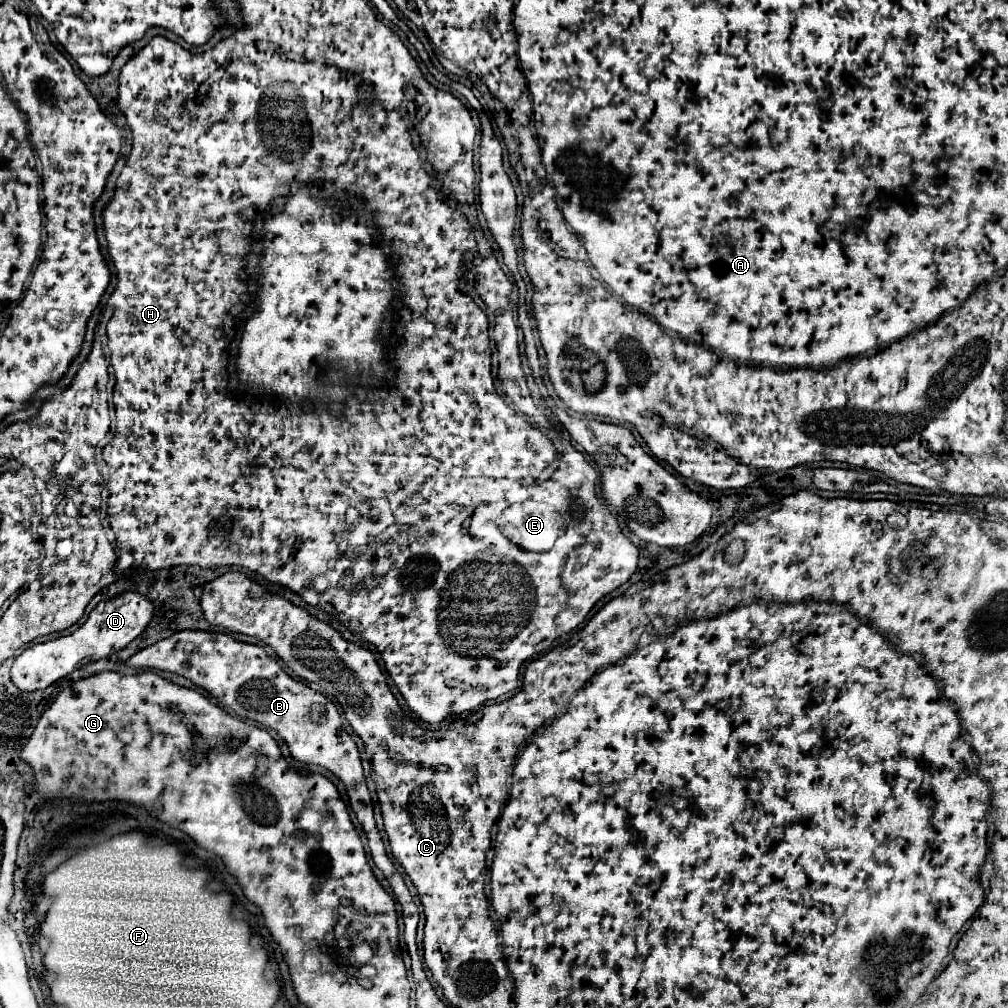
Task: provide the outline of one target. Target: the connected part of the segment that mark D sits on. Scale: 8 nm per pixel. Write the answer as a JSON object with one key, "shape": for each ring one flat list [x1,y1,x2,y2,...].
{"shape":[[135,591,121,593,113,599,103,599,97,603,97,607,89,613,87,621,75,629,69,635,61,635,57,639,51,639,47,643,37,643,27,647,13,663,11,667,11,681,21,689,21,691,37,691,45,689,51,683,63,679,77,667,99,661,101,657,107,657,111,653,117,653,119,649,127,647,137,635,145,631,145,627,151,623,155,613,155,607,145,595,139,595]]}

